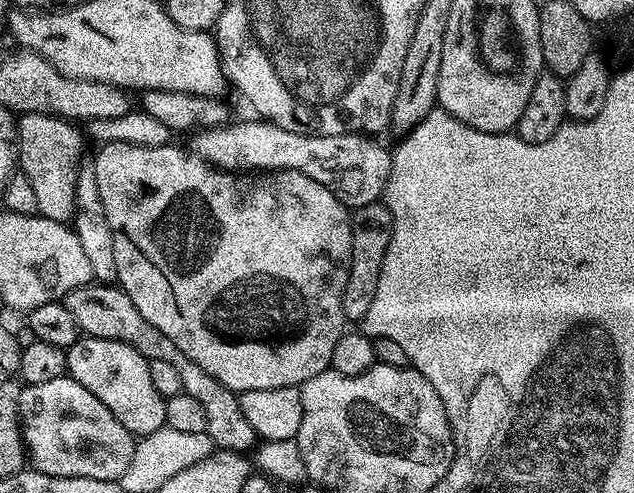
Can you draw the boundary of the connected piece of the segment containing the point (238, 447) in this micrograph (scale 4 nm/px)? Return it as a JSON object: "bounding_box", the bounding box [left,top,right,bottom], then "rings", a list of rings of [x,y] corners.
{"bounding_box":[63,284,258,452],"rings":[[[116,284],[80,286],[67,292],[63,301],[82,335],[103,340],[119,340],[135,348],[145,358],[168,360],[179,372],[179,380],[183,380],[184,393],[195,396],[195,400],[199,400],[199,404],[202,405],[203,412],[207,415],[205,433],[213,441],[214,447],[234,452],[247,452],[254,447],[258,436],[251,428],[251,424],[247,424],[247,416],[243,416],[238,391],[219,384],[219,380],[215,380],[215,376],[210,376],[208,372],[203,372],[203,368],[199,368],[195,360],[187,360],[187,356],[183,356],[183,351],[175,343],[167,336],[163,336],[163,332],[159,332],[155,324],[150,324],[139,313],[139,308],[131,304],[131,296],[122,292],[120,286]]]}

